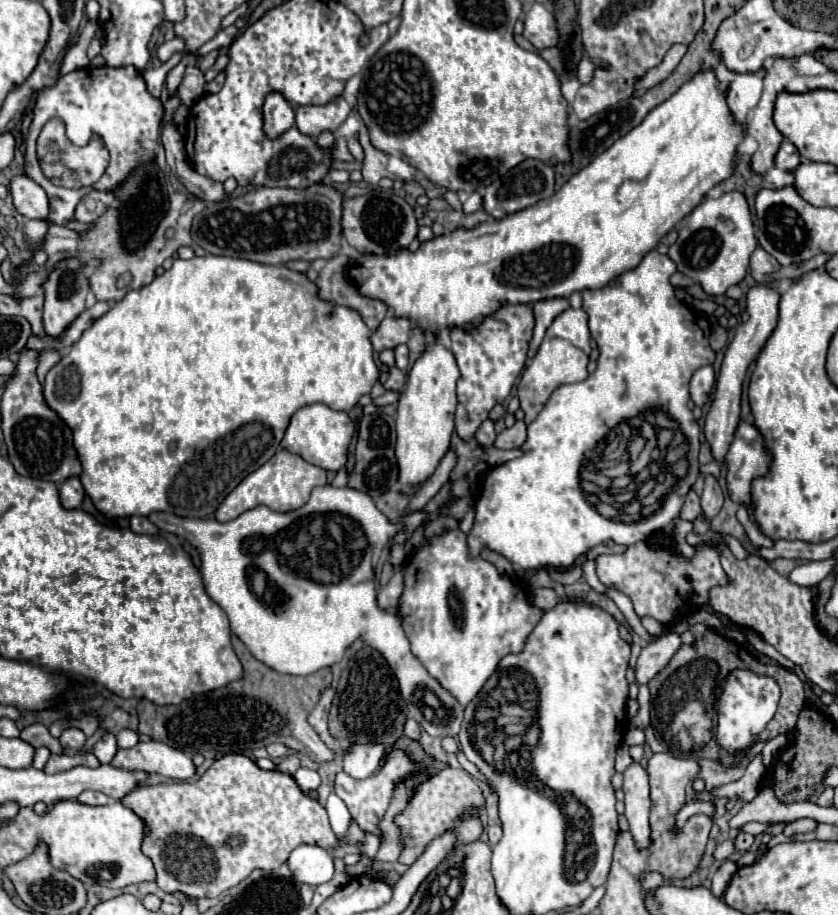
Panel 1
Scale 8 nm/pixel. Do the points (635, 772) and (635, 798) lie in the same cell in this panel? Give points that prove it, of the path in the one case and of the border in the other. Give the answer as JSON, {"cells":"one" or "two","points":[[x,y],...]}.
{"cells":"one","points":[[640,789]]}

